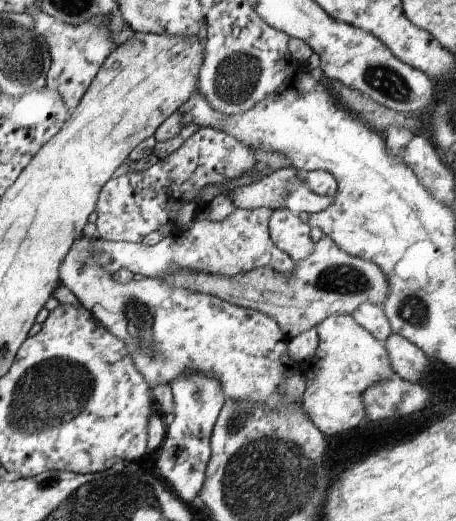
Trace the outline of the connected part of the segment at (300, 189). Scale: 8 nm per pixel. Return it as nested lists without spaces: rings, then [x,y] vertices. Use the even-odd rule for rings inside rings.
[[[300,180],[298,184],[294,184],[290,188],[290,192],[286,196],[286,202],[284,202],[284,207],[296,215],[301,212],[318,213],[328,208],[335,196],[328,198],[328,196],[318,195],[308,188],[306,180]]]

